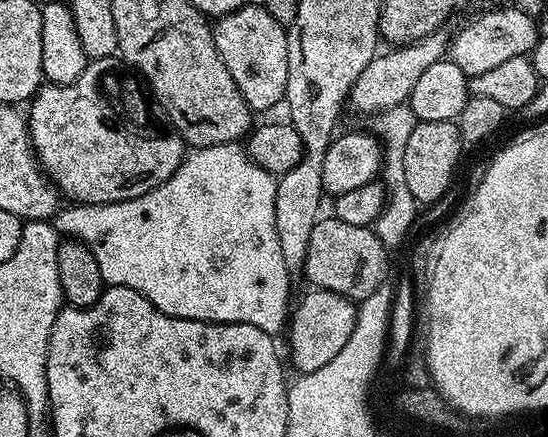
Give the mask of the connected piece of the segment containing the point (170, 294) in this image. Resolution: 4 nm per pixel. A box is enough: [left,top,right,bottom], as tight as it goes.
[53,144,293,333]

